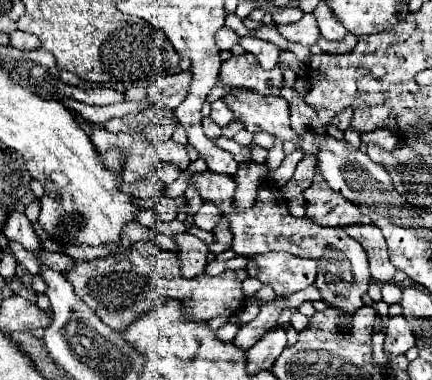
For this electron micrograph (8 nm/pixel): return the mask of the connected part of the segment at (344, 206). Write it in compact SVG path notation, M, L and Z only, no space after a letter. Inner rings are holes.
M315 178L315 184L303 192L305 218L319 226L349 226L357 222L371 222L369 216L361 214L357 206L345 202L341 194L329 190L323 178Z

